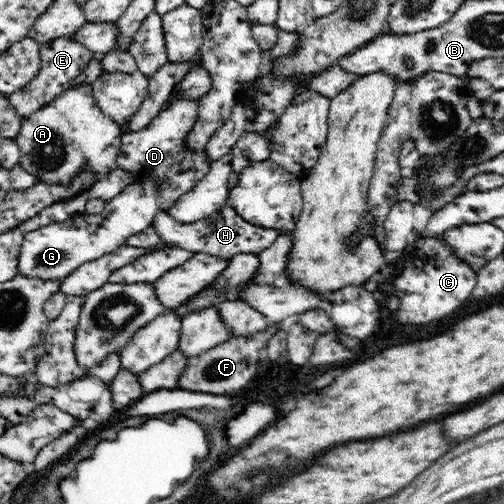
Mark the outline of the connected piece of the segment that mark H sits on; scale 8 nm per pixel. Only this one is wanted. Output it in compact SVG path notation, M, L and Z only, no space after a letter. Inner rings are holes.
M229 204L224 205L207 218L192 224L177 222L166 211L160 210L156 214L152 226L162 237L163 242L169 246L178 247L191 253L214 255L214 257L226 261L230 261L233 256L239 254L258 255L259 252L268 248L278 238L278 231L274 231L274 229L262 229L262 227L246 223Z

